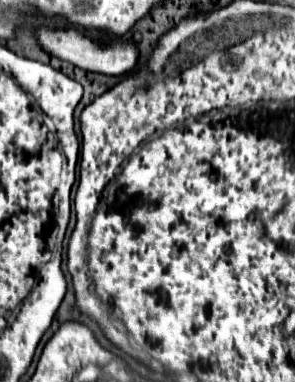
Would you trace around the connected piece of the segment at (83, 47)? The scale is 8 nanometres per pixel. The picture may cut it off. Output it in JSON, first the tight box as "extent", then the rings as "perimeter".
{"extent":[36,28,138,76],"perimeter":[[[42,28],[42,30],[36,32],[36,36],[38,36],[40,46],[46,52],[50,52],[50,54],[54,54],[54,56],[58,56],[58,58],[62,58],[62,60],[66,60],[66,62],[70,62],[70,64],[74,64],[78,68],[90,70],[90,72],[122,76],[122,74],[130,72],[136,66],[136,60],[138,60],[138,48],[132,42],[112,40],[112,44],[102,48],[96,42],[92,42],[86,32],[82,32],[78,28],[68,28],[68,30],[48,30],[48,28]]]}

